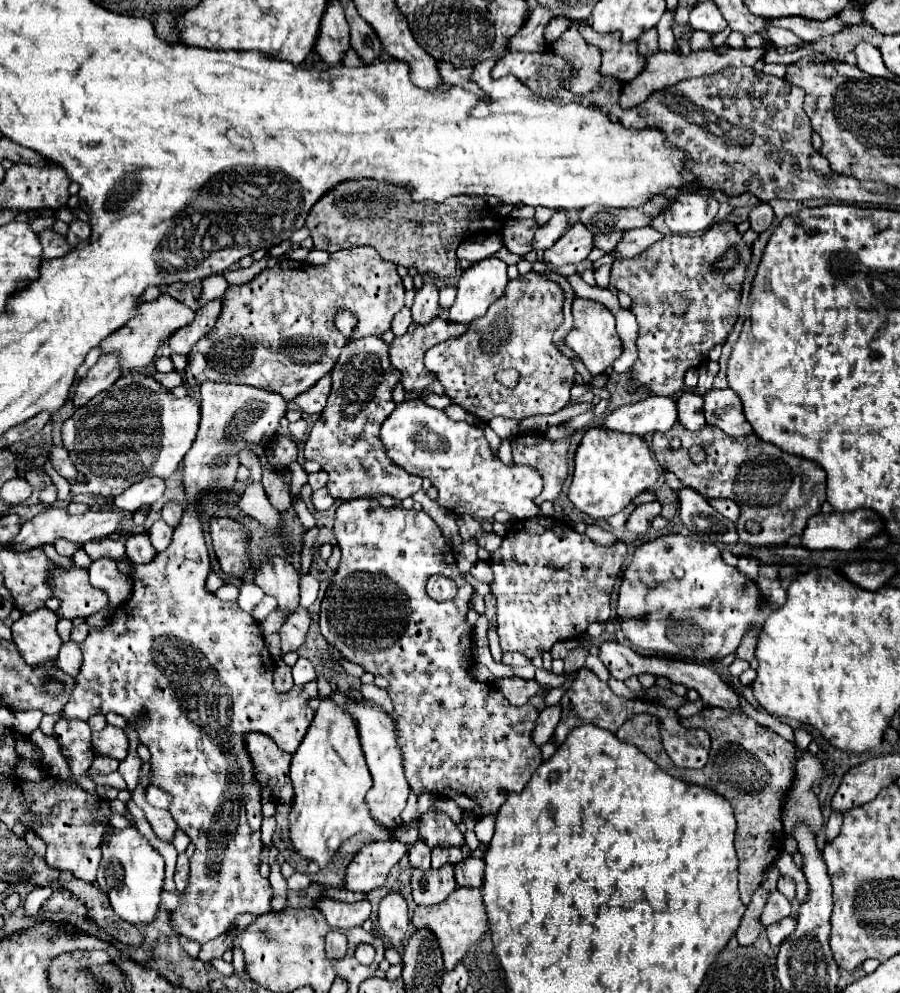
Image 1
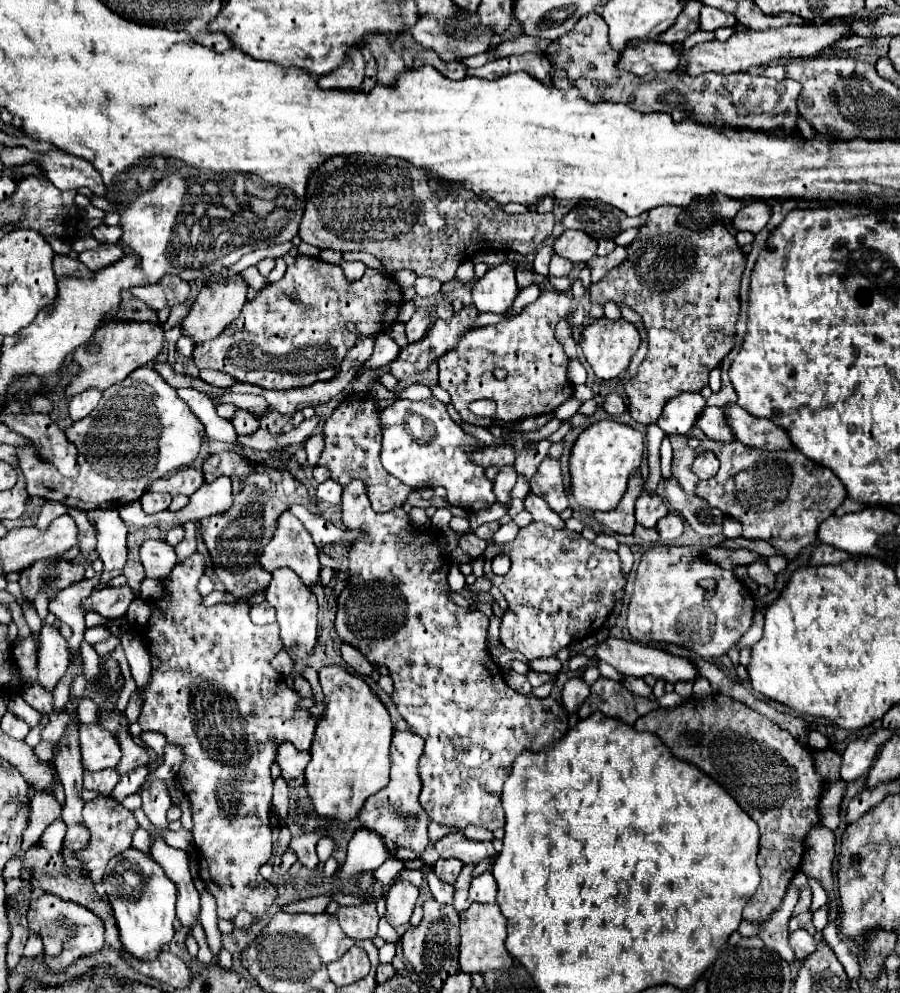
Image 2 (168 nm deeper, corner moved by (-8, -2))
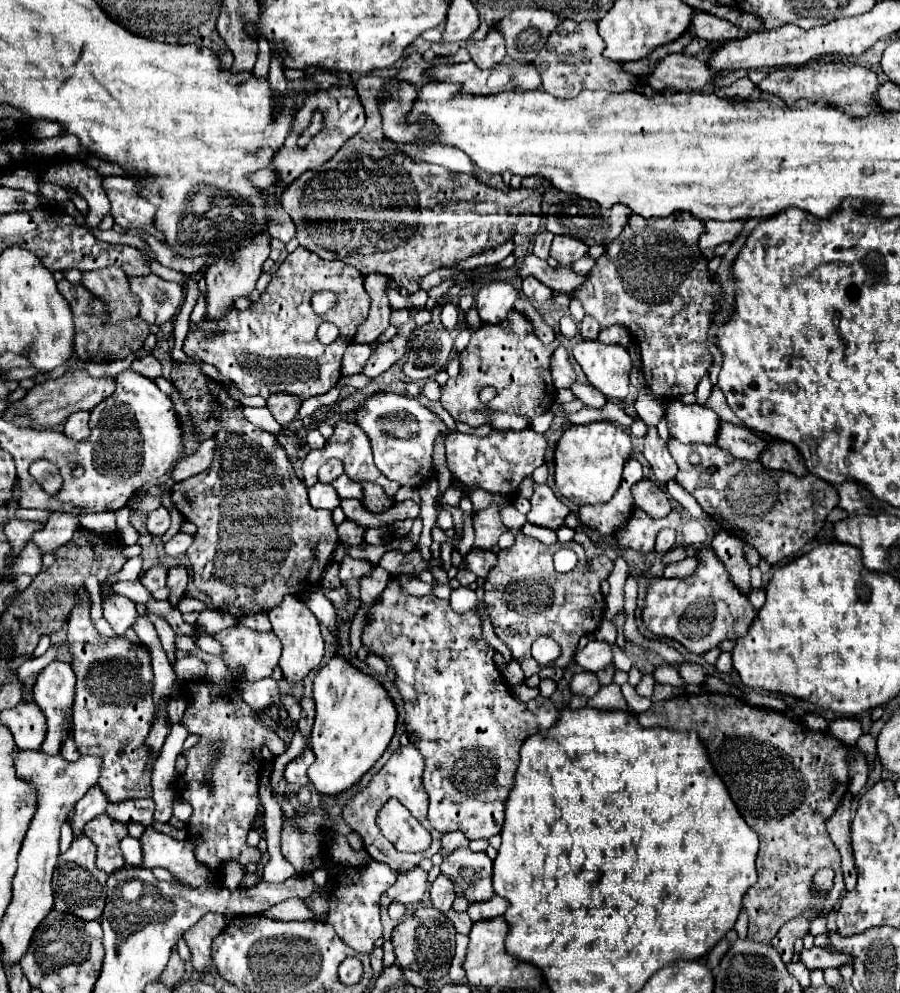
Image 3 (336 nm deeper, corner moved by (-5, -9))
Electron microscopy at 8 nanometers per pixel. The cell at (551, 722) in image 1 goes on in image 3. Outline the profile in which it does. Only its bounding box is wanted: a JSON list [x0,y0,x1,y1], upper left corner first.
[571,672,601,698]

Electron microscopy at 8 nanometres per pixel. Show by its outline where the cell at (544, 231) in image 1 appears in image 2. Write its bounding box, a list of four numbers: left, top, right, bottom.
[534,243,554,275]

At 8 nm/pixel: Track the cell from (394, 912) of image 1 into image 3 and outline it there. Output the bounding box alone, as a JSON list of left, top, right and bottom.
[387,868,427,904]

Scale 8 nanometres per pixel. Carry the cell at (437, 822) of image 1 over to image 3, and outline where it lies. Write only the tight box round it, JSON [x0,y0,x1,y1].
[441,848,495,904]

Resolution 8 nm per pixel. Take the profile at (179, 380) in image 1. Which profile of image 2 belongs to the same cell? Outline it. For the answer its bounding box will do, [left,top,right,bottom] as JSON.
[210,391,270,415]

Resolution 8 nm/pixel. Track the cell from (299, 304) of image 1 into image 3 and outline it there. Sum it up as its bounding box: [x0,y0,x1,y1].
[183,246,369,400]

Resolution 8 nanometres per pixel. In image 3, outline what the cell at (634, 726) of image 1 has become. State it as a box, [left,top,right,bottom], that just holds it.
[639,694,849,944]

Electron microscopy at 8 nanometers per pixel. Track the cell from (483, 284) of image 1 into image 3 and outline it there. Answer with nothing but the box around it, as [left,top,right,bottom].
[477,282,519,324]

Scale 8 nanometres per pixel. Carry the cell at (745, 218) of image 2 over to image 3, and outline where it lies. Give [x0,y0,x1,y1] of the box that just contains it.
[699,220,743,252]

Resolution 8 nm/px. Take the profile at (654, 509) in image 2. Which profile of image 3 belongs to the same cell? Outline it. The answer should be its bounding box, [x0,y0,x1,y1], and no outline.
[633,480,671,518]

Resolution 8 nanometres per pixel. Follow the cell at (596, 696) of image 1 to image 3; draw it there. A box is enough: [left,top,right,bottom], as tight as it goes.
[587,684,627,710]

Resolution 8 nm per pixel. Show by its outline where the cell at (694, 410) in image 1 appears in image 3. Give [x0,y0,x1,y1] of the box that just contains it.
[717,422,769,460]

